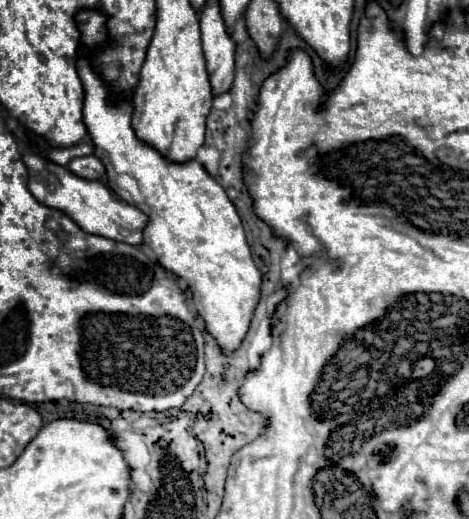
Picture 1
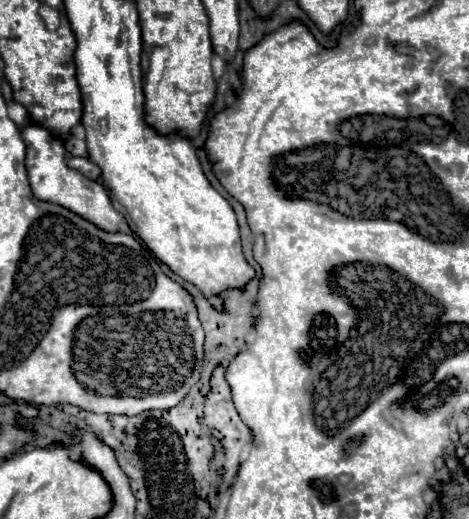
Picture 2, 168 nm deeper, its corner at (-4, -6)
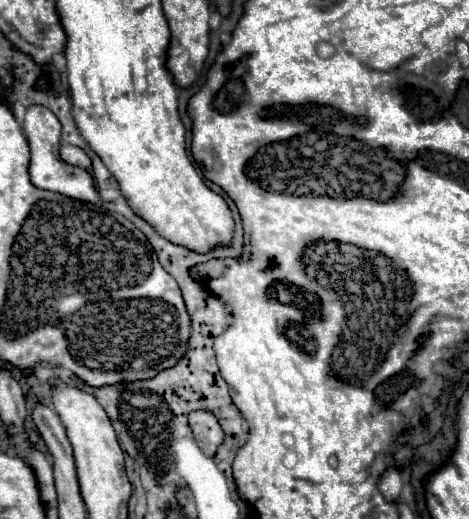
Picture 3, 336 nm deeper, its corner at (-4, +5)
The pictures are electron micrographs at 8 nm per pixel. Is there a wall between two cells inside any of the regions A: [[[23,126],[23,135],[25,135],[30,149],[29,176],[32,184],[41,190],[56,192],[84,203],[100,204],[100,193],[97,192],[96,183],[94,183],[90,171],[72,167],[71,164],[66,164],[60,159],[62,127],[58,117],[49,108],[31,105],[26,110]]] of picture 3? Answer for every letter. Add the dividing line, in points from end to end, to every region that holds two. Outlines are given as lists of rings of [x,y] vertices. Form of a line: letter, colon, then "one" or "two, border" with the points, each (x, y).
A: one

